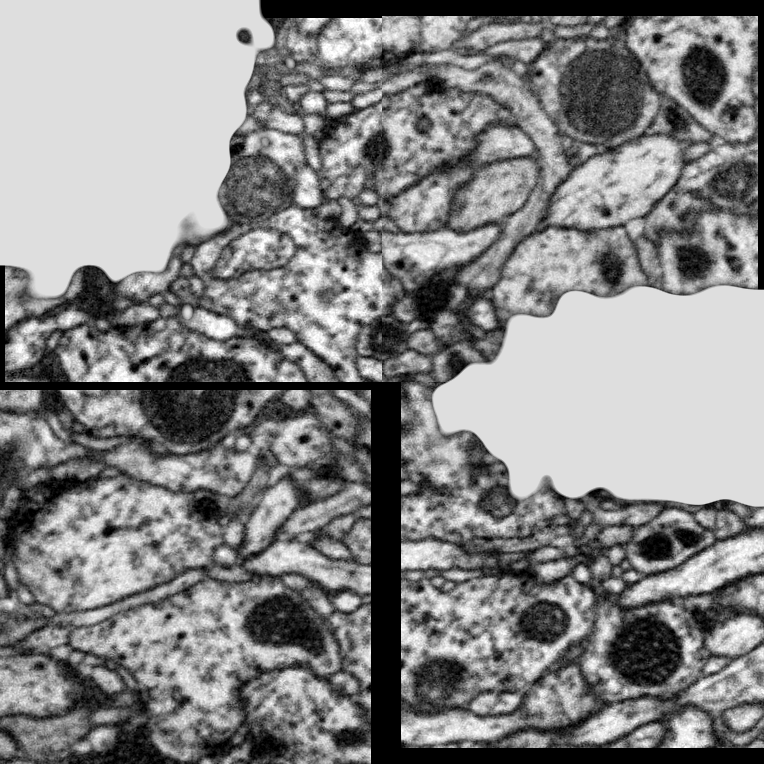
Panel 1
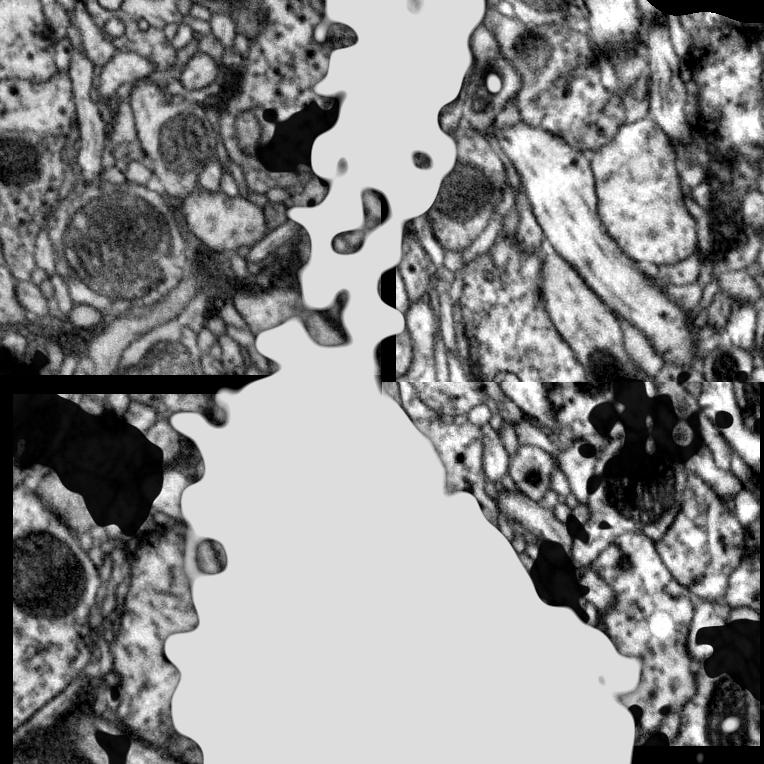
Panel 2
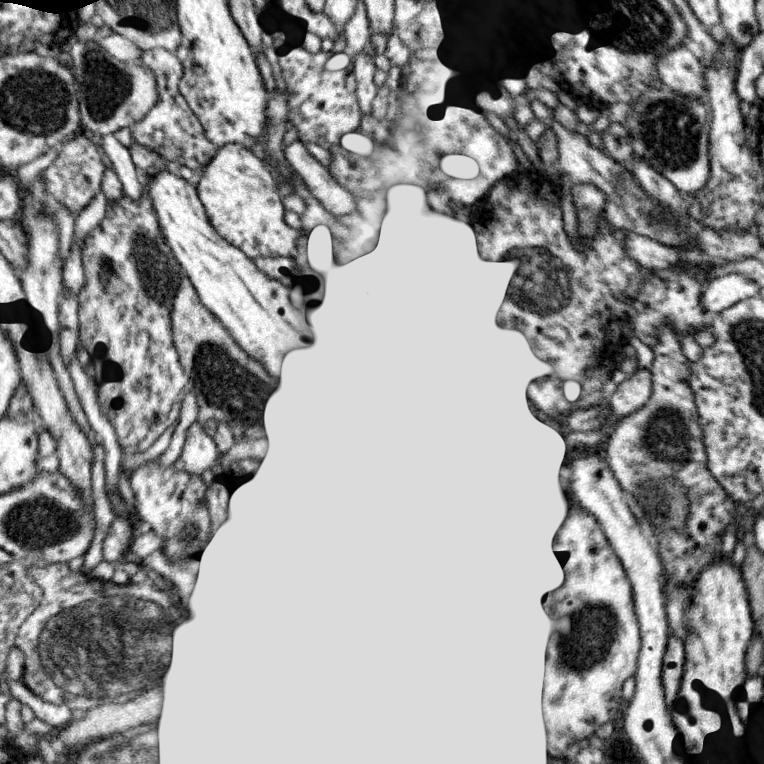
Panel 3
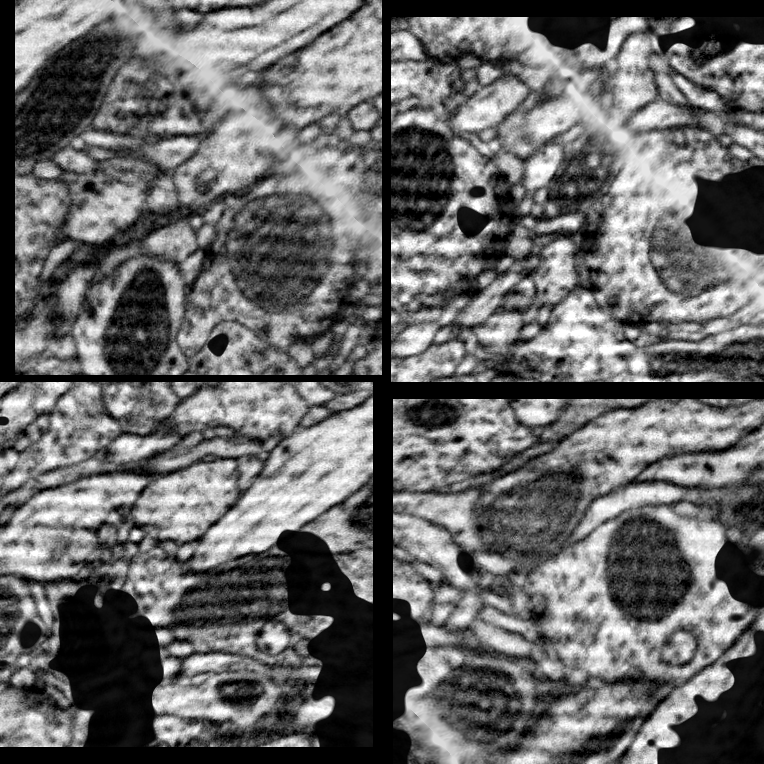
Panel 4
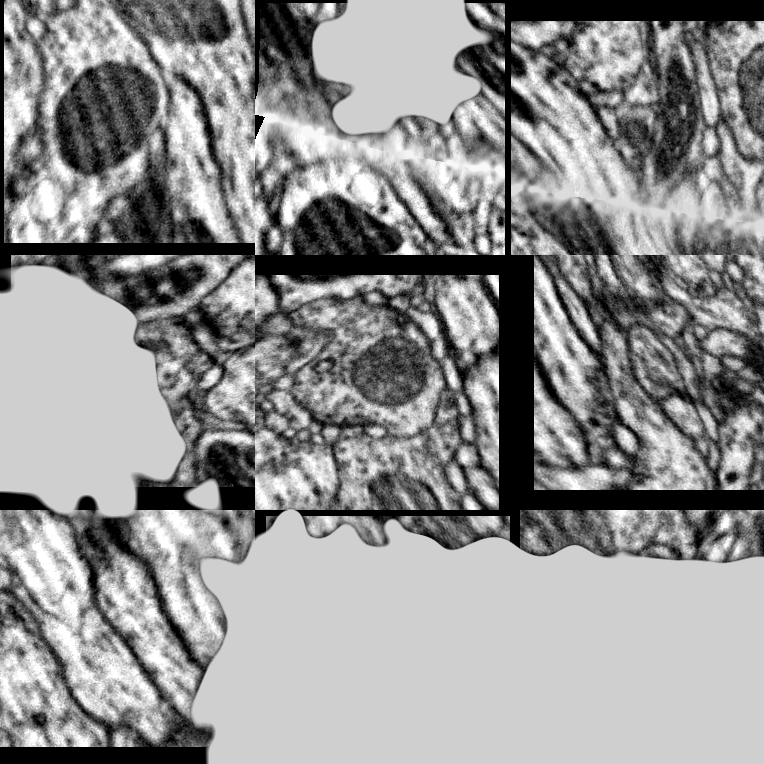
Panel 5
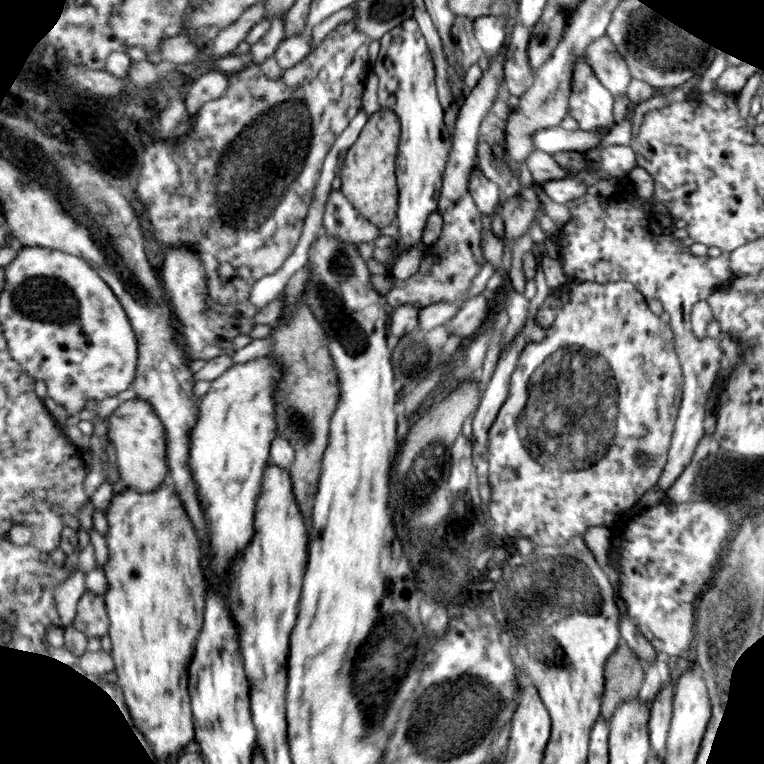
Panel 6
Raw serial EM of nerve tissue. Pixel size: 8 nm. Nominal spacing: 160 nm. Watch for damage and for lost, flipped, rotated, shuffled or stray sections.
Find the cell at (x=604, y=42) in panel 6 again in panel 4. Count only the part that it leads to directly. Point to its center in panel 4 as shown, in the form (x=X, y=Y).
(x=412, y=341)

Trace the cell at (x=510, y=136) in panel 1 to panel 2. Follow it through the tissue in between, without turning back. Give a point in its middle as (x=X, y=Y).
(x=531, y=237)

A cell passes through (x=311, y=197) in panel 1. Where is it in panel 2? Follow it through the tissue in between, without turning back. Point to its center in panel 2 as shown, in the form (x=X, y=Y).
(x=200, y=71)

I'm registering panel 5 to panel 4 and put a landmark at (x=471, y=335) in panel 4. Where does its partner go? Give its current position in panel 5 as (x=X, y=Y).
(x=737, y=324)

